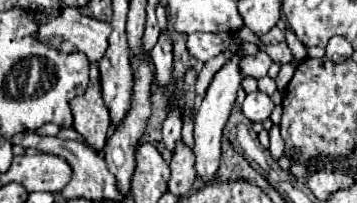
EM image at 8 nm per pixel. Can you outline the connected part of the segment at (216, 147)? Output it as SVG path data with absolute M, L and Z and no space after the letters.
M233 56L211 80L211 86L197 110L197 116L195 116L195 146L193 146L193 152L195 152L195 168L197 168L197 176L203 178L207 184L211 184L215 180L215 174L217 174L217 166L219 166L219 158L221 158L221 132L229 120L229 114L231 114L231 108L233 108L233 102L235 102L235 94L241 86L241 80L243 76L239 74L239 60L241 56Z

